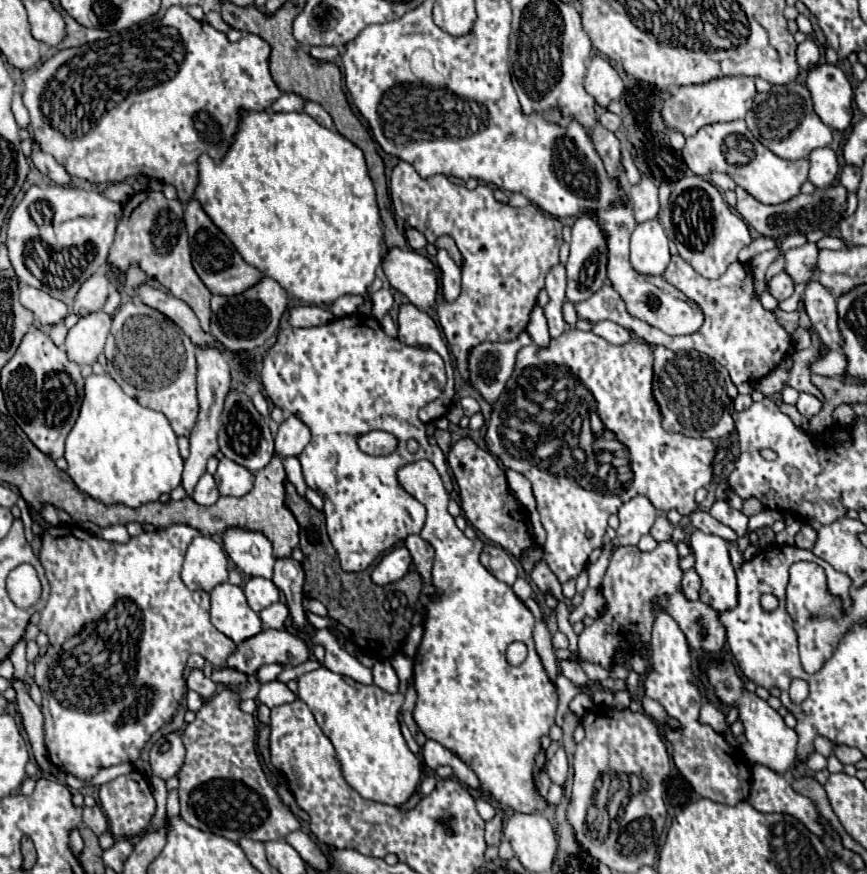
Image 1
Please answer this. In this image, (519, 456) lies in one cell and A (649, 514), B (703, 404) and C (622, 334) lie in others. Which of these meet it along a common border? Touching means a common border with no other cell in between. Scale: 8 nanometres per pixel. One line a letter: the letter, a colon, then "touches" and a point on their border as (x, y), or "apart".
A: touches (637, 494)
B: touches (661, 412)
C: touches (608, 340)

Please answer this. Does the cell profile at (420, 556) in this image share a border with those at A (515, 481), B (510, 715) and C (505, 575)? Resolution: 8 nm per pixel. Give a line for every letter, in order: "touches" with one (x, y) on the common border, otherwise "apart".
A: apart
B: touches (432, 564)
C: apart

